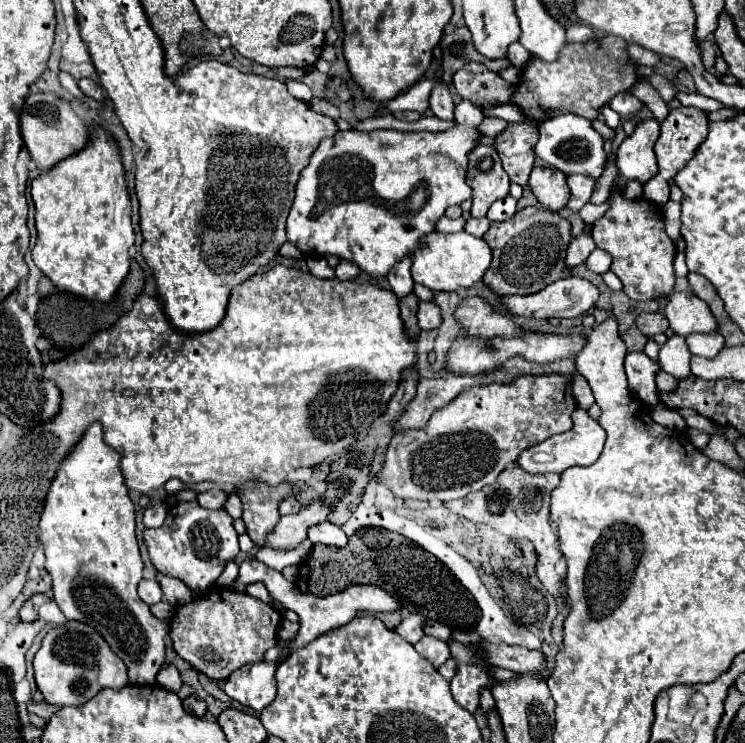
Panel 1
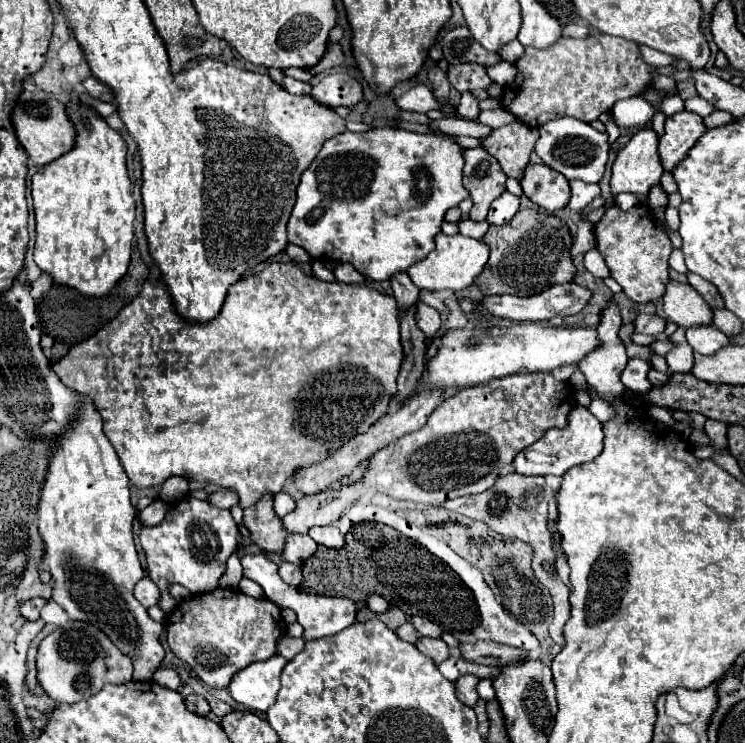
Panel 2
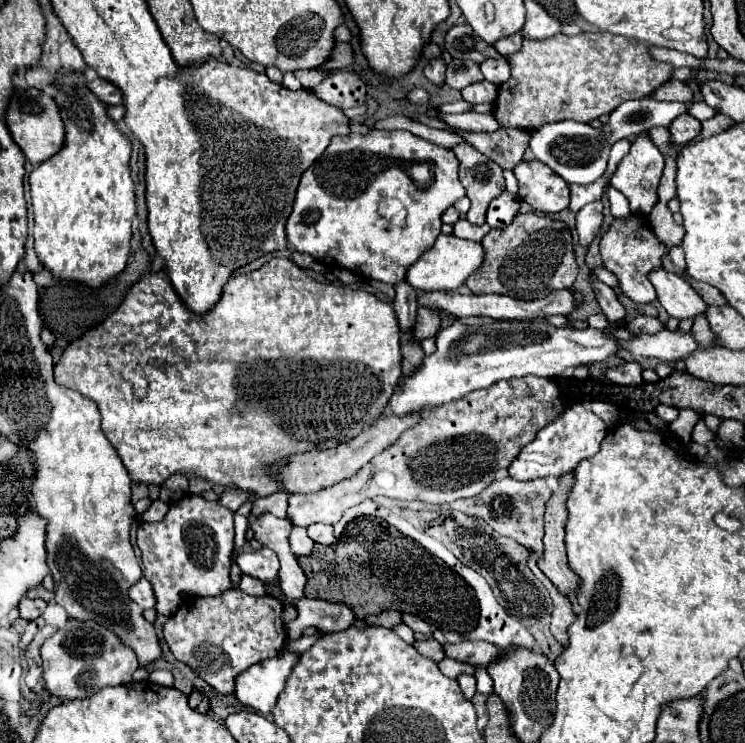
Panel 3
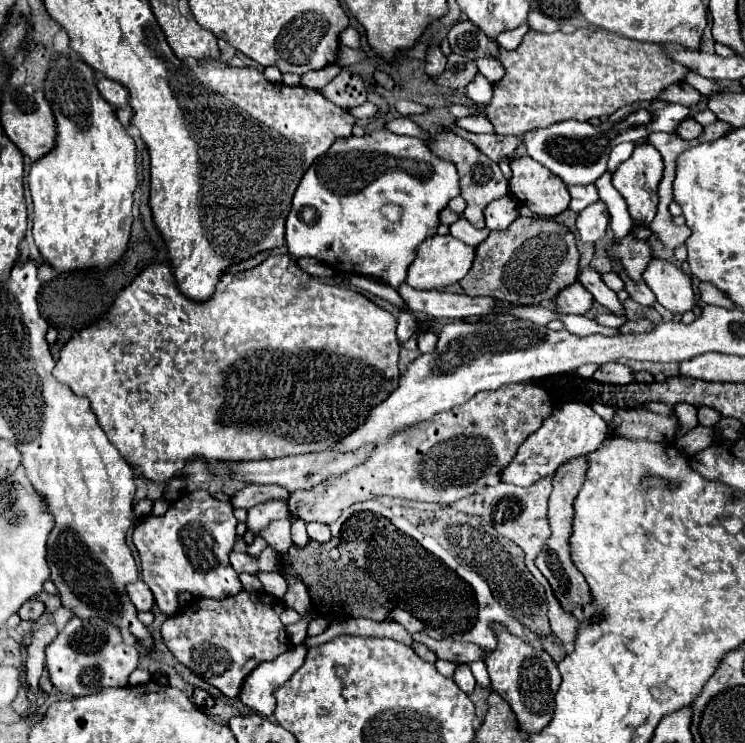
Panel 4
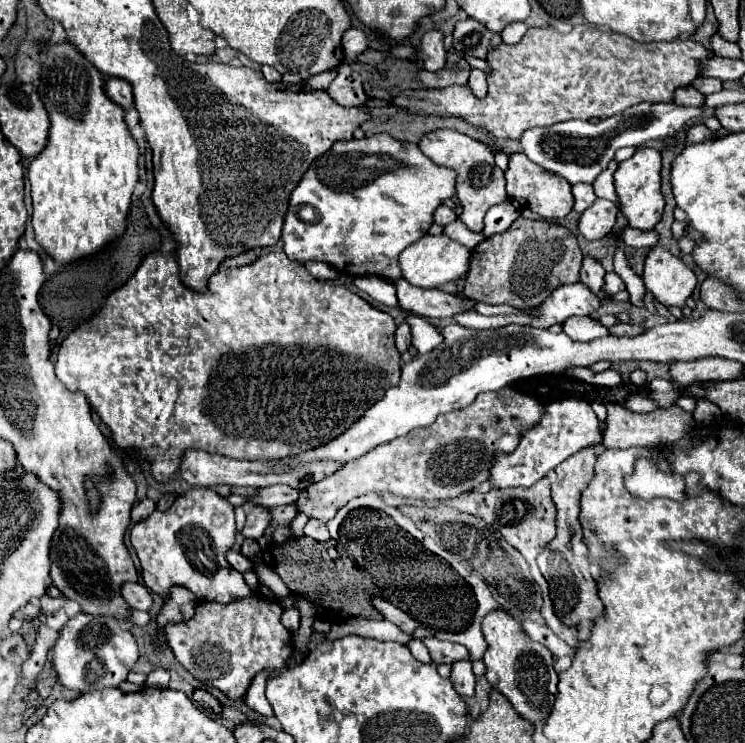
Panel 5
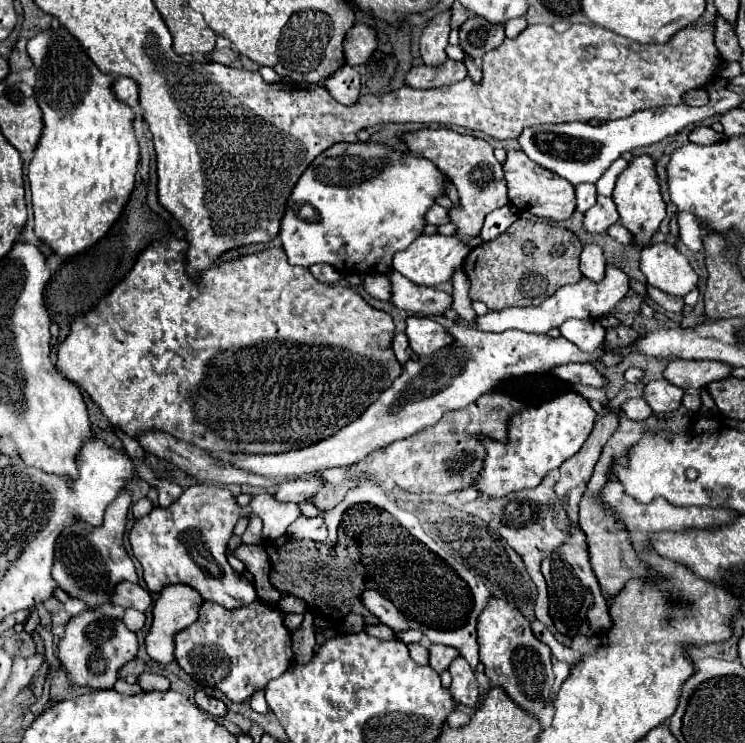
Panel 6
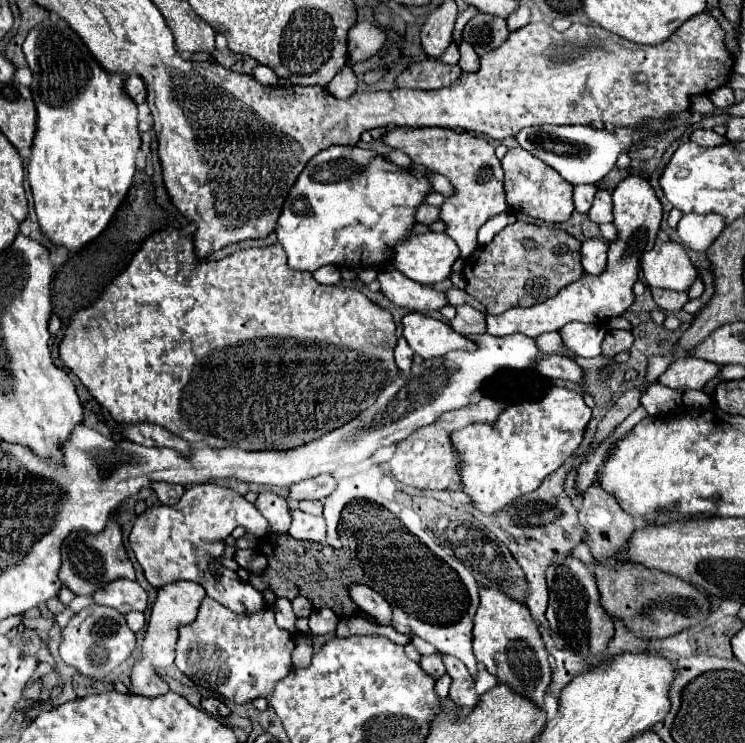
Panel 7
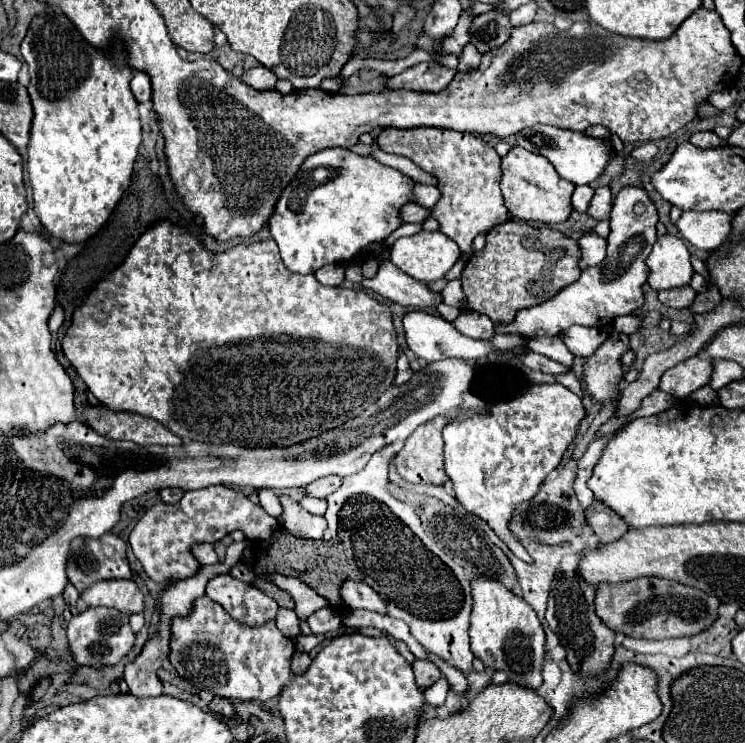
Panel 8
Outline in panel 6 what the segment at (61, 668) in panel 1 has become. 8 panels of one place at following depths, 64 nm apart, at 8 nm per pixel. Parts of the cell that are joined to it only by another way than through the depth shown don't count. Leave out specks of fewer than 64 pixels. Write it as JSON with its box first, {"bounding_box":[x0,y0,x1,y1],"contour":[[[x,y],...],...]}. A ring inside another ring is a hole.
{"bounding_box":[58,608,138,688],"contour":[[[88,608],[78,616],[70,618],[64,630],[64,638],[58,644],[58,658],[68,672],[70,682],[78,686],[92,686],[92,688],[112,688],[118,670],[134,660],[138,652],[138,638],[120,618],[106,618],[98,612],[98,608]]]}

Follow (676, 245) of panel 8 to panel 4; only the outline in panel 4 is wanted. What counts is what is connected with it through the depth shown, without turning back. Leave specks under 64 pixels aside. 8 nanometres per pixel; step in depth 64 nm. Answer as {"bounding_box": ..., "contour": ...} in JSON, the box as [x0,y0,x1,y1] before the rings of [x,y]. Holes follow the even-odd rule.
{"bounding_box":[644,258,696,314],"contour":[[[652,258],[650,266],[644,270],[644,282],[654,292],[656,300],[670,312],[684,314],[696,304],[692,276],[670,260]]]}

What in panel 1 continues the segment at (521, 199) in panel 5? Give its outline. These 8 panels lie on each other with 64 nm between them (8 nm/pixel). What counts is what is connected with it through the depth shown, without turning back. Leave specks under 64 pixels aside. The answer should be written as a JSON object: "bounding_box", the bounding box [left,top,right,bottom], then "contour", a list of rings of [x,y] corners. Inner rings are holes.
{"bounding_box":[528,166,570,212],"contour":[[[534,166],[528,178],[528,186],[546,210],[558,212],[568,204],[570,190],[566,184],[566,176],[554,168]]]}

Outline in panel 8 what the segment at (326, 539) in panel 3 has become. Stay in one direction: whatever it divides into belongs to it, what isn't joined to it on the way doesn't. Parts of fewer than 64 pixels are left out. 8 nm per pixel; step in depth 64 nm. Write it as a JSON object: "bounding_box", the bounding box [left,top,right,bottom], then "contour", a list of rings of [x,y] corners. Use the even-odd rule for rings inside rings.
{"bounding_box":[278,496,326,540],"contour":[[[280,496],[280,504],[284,508],[282,516],[278,518],[280,526],[288,530],[296,538],[310,538],[310,540],[320,540],[324,530],[326,530],[326,520],[324,516],[310,514],[300,506],[298,500],[290,496]]]}

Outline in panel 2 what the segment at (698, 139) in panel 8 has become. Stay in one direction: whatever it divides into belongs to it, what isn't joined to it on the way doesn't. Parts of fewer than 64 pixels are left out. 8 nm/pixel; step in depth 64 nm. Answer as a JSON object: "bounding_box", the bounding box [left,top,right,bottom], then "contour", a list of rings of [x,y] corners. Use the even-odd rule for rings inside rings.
{"bounding_box":[660,112,706,170],"contour":[[[678,112],[666,120],[666,132],[660,138],[660,158],[664,170],[674,170],[674,166],[686,156],[686,152],[694,146],[694,142],[706,132],[704,122],[698,114]]]}

